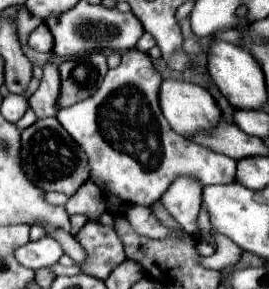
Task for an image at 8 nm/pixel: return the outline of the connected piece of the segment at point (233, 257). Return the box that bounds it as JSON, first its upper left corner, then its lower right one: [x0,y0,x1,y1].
[200,234,242,272]

